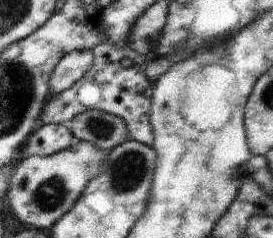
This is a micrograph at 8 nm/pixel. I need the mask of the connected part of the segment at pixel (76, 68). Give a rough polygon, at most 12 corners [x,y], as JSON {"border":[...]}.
{"border":[[92,50],[68,53],[55,65],[50,96],[83,79]]}

